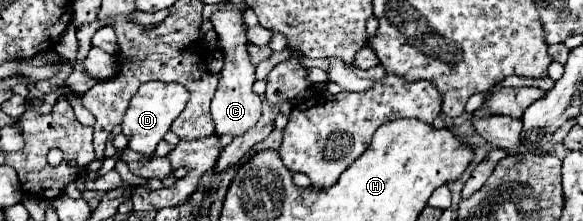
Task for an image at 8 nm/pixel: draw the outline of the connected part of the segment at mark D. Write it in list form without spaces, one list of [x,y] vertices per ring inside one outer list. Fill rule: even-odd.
[[[145,82],[143,86],[139,86],[139,90],[131,98],[129,108],[127,108],[127,112],[123,116],[123,122],[121,122],[123,134],[129,140],[129,148],[143,154],[143,156],[151,156],[153,150],[157,148],[157,144],[169,132],[171,122],[183,112],[187,98],[189,98],[189,92],[181,84]]]

